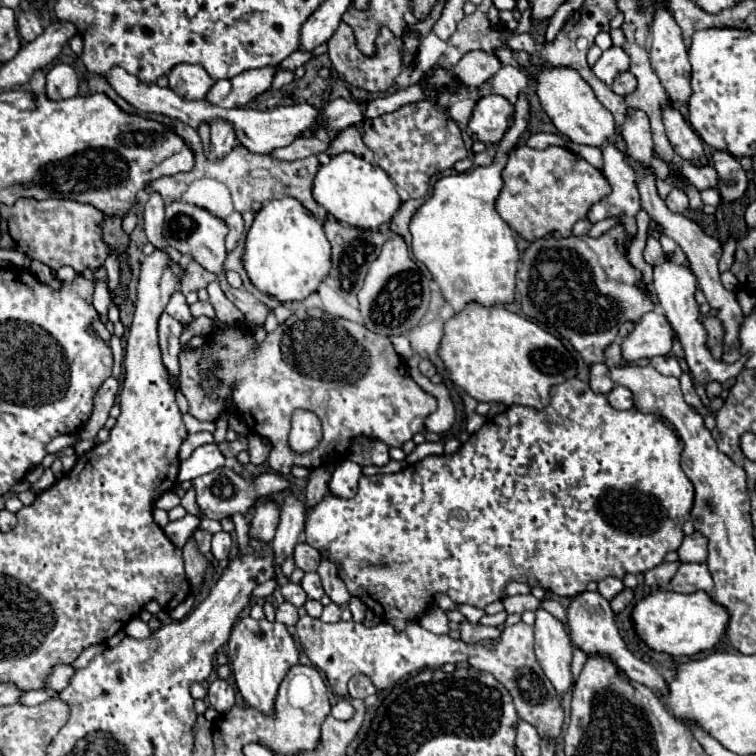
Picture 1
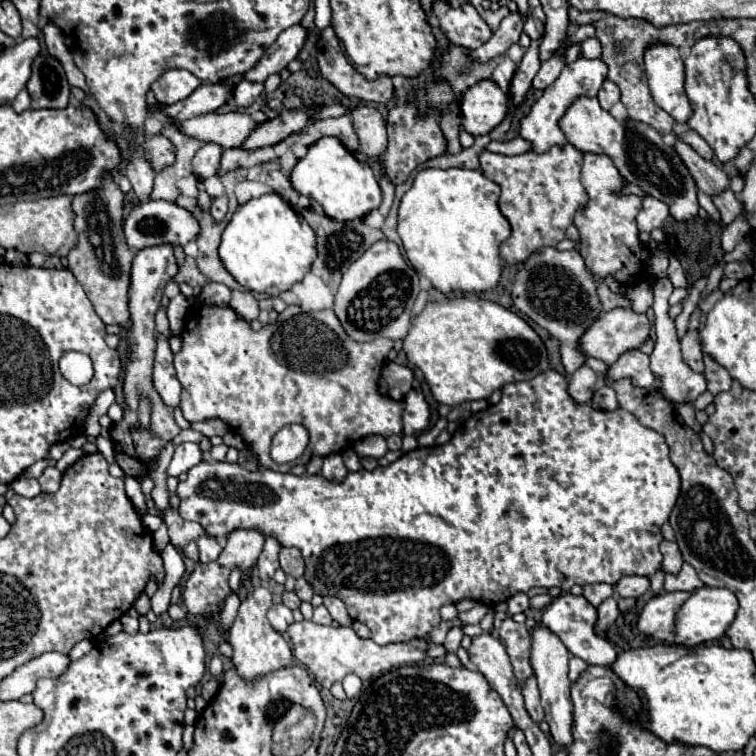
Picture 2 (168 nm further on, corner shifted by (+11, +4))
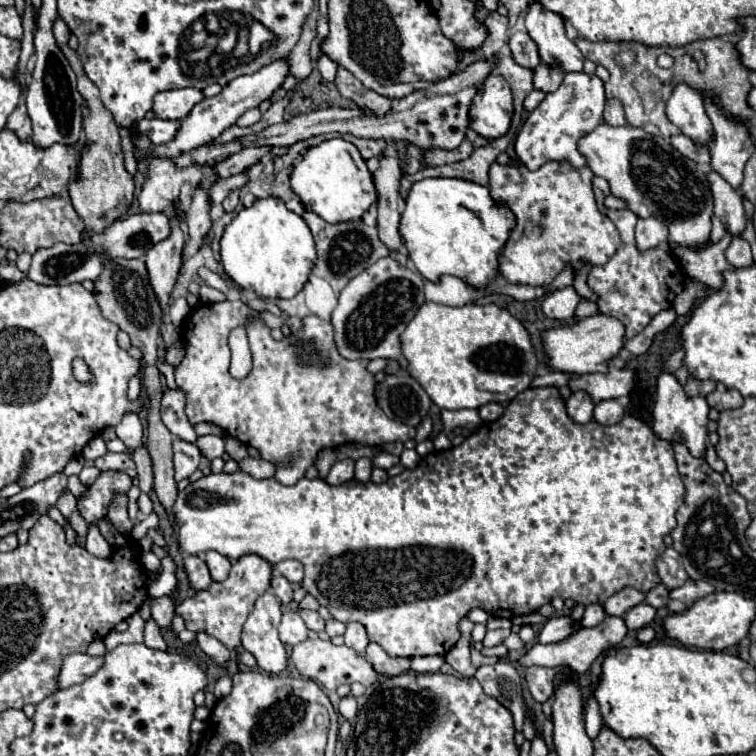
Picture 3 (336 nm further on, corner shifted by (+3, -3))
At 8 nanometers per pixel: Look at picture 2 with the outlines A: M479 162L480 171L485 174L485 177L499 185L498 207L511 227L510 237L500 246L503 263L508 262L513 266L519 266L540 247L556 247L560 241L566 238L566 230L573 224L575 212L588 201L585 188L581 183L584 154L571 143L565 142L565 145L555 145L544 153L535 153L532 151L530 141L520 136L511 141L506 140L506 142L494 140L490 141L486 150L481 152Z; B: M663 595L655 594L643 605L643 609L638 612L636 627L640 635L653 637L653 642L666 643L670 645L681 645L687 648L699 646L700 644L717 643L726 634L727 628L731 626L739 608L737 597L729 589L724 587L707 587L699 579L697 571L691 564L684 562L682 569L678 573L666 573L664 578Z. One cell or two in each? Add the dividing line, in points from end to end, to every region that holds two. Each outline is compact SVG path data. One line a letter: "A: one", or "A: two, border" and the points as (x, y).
A: two, border (486, 150), (502, 154), (518, 154), (529, 149), (531, 150)
B: two, border (703, 586), (690, 592), (679, 590), (666, 592)

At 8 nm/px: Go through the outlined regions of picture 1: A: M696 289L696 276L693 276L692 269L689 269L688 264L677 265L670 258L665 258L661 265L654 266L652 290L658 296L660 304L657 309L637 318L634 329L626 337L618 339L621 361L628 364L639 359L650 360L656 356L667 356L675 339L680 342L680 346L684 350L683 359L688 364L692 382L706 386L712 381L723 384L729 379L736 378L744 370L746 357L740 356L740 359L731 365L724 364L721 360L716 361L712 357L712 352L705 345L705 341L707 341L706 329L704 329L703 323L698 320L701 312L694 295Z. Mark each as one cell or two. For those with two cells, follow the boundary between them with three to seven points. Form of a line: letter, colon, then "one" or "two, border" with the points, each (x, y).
A: two, border (657, 308), (668, 321), (674, 338)

